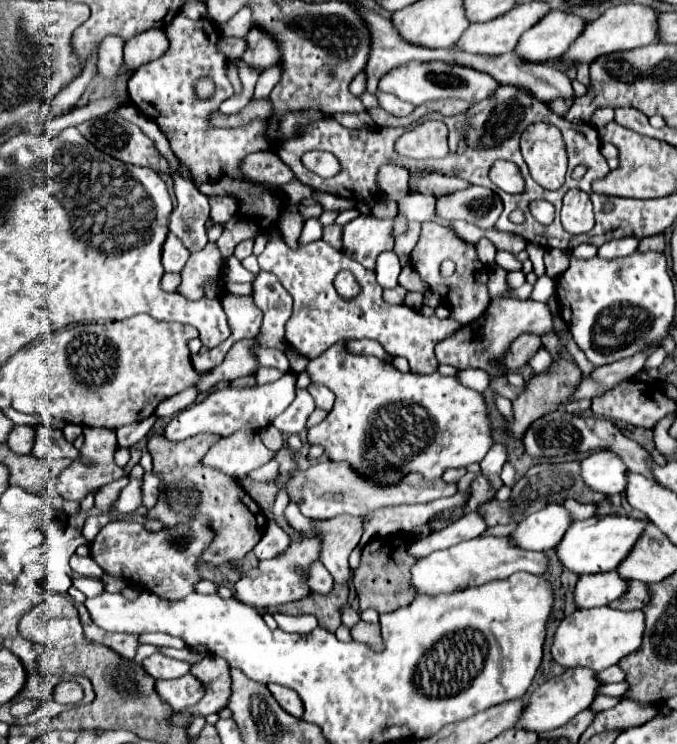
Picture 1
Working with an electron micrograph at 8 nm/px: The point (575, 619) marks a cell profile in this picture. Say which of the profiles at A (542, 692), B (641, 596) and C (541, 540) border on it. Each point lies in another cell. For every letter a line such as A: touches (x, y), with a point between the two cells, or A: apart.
A: touches (580, 666)
B: touches (625, 610)
C: apart

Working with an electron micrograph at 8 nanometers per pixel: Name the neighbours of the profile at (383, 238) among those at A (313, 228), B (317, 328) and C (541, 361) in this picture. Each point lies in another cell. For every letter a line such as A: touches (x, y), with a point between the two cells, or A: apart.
A: apart
B: touches (356, 260)
C: apart

